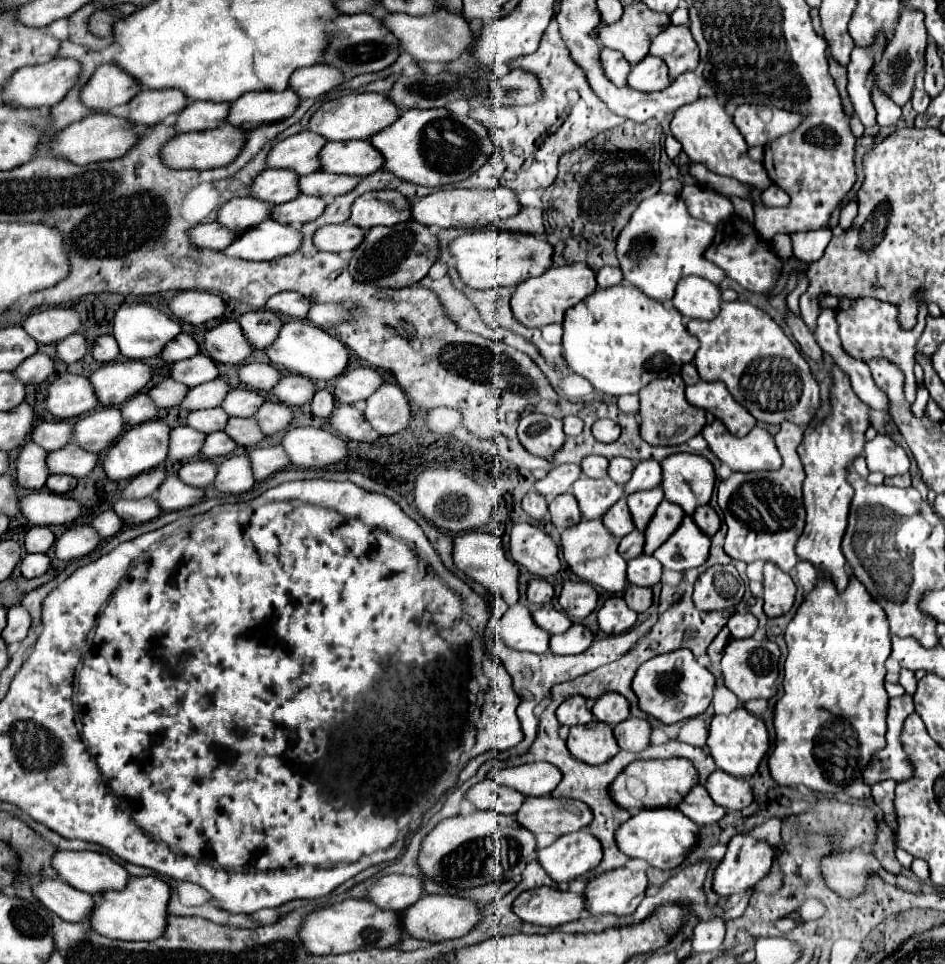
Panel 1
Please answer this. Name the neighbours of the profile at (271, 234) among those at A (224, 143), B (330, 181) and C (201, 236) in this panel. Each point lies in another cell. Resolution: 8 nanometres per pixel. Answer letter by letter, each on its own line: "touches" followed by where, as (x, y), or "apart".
A: apart
B: apart
C: touches (229, 243)

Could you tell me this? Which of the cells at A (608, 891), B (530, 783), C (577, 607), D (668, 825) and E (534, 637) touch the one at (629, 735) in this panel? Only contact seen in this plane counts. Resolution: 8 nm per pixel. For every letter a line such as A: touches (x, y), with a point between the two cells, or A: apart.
A: apart
B: apart
C: apart
D: apart
E: apart

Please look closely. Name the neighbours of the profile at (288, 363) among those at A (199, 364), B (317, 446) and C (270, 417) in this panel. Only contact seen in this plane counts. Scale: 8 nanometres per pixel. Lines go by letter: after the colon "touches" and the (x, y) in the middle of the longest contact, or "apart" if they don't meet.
A: apart
B: apart
C: apart

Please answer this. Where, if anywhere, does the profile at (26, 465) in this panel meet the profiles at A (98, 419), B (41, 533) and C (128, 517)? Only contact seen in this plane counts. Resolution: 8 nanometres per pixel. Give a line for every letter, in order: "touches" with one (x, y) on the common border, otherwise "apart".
A: apart
B: apart
C: apart

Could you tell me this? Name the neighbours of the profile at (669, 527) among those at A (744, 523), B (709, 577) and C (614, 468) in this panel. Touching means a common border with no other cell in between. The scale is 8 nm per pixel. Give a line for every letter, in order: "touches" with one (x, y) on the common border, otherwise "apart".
A: apart
B: apart
C: apart

